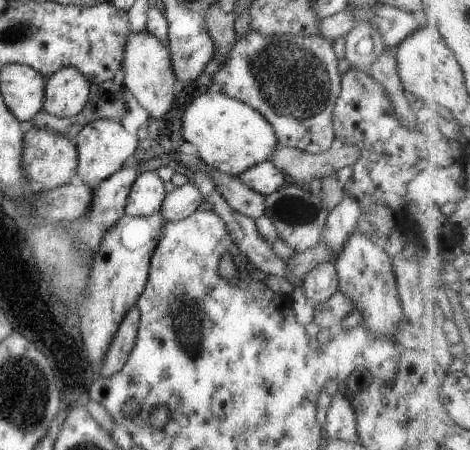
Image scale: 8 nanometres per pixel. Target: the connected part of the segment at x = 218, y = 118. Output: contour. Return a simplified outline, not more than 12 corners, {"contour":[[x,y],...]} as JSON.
{"contour":[[208,91],[181,135],[210,168],[236,176],[278,141],[243,102]]}

